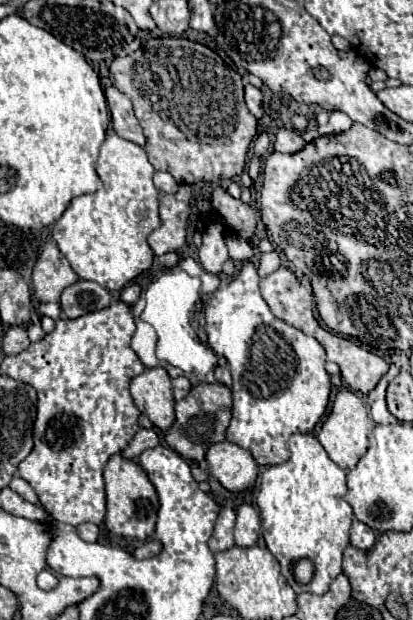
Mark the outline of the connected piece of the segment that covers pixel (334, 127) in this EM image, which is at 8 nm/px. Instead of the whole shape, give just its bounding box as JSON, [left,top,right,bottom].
[318,111,352,135]

